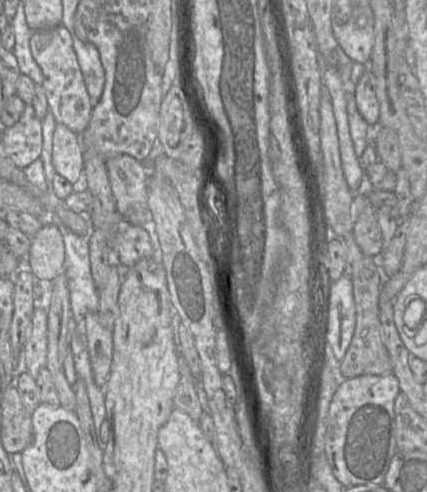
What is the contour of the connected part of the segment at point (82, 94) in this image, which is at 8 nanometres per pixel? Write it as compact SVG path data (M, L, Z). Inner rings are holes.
M62 25L34 31L30 38L30 50L44 76L41 86L46 94L49 112L53 114L57 124L62 124L75 134L81 135L89 123L93 107L69 31Z

